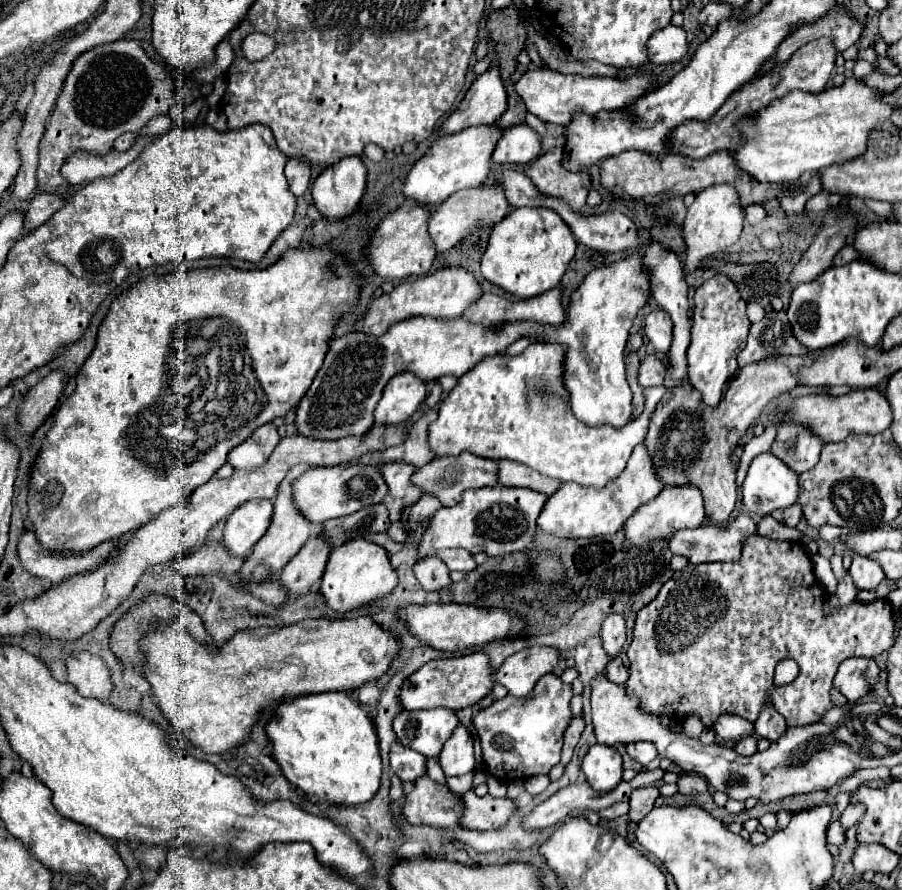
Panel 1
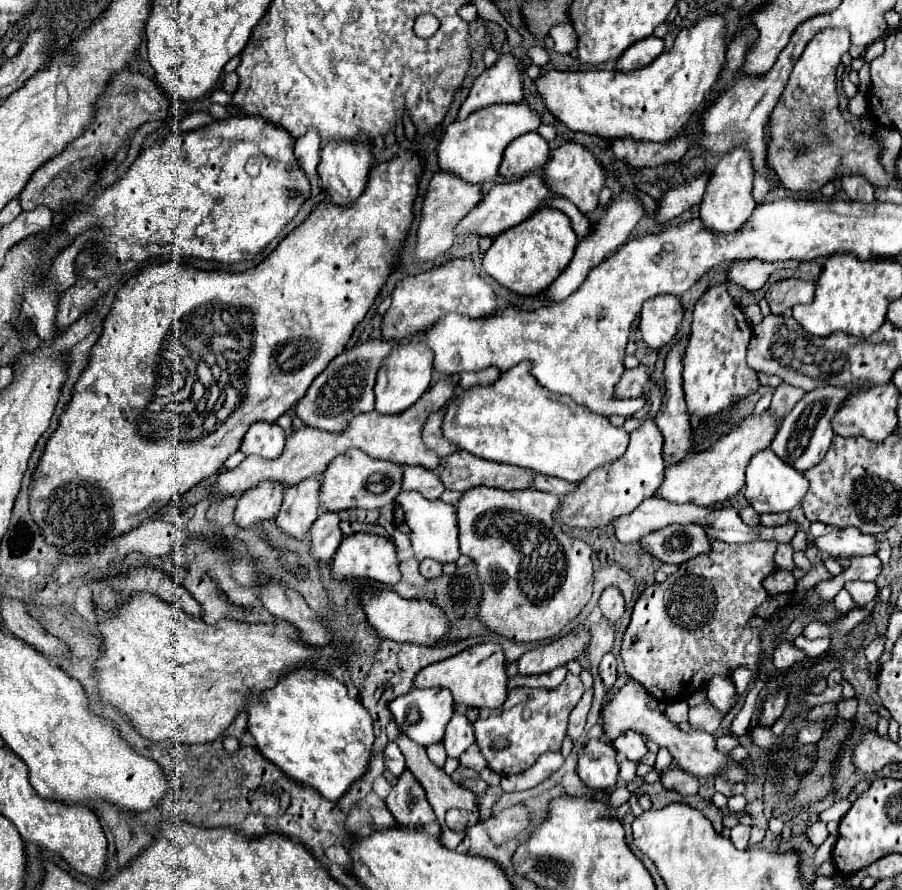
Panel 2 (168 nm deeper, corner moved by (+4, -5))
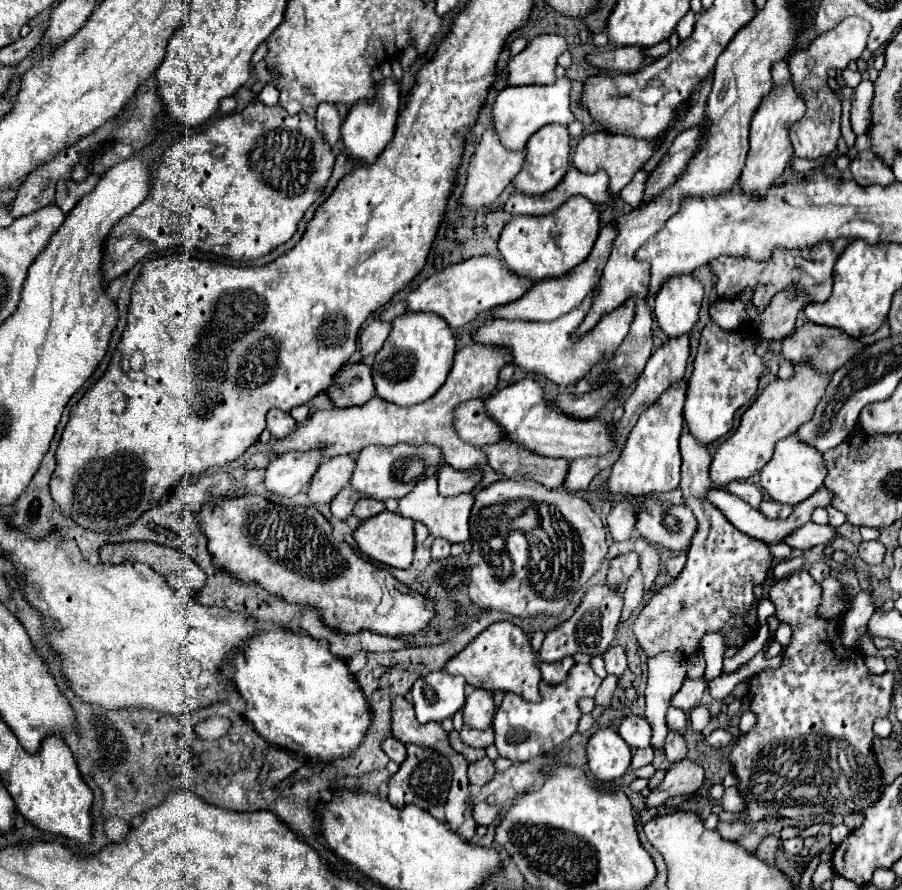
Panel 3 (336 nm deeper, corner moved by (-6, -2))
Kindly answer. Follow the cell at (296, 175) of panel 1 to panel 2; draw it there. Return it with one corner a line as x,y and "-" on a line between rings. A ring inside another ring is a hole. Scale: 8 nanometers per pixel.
309,131
307,135
295,141
295,159
301,165
305,177
313,177
317,173
319,151
321,151
321,141
317,139
317,131

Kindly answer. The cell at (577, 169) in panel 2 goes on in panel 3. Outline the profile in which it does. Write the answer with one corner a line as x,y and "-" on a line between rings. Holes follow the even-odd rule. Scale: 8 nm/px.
593,132
587,134
575,150
573,156
573,164
577,170
581,172
597,172
599,168
607,168
609,174
609,190
613,194
619,194
623,190
623,186
627,186
633,178
633,174
653,156
653,152
657,150
661,138
647,138
647,140
639,140
639,138
629,138
629,136
617,136
613,132

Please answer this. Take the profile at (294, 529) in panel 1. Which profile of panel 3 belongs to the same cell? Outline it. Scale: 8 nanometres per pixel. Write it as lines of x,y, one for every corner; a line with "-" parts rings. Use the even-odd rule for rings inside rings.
341,454
333,460
325,460
307,488
311,502
321,504
323,500
333,500
339,494
339,490
349,484
353,470
355,454

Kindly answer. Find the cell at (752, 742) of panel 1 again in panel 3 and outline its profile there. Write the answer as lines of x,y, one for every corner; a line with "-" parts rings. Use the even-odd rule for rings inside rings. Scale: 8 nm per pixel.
717,728
717,730
713,730
711,734
705,736
705,744
709,744
709,746
715,748
715,750
729,746
731,740
733,740
733,736
731,736
727,730
723,730
723,728

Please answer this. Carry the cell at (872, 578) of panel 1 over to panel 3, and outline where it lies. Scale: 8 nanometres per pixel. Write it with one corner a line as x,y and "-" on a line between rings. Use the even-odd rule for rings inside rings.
871,540
871,542
861,542
859,544
859,556
869,564
869,566
875,566
875,564
881,564
883,562
883,554
885,554
885,546
879,542
879,540

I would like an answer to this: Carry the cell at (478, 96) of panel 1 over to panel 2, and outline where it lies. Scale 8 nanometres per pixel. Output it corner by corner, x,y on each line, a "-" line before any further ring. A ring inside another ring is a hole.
501,55
499,61
485,69
469,91
469,97
459,109
457,121
467,119
473,111
479,111
489,105
509,105
523,99
521,73
523,65
531,65
531,59
519,59
513,55

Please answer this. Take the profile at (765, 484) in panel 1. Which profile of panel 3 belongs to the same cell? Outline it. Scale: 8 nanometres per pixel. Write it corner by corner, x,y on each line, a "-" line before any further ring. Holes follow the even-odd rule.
789,436
789,438
783,438
777,442
773,458
761,468
759,476
761,476
763,490
771,496
771,500
795,506
823,486
827,468
823,462
823,454
815,446
801,442
797,436

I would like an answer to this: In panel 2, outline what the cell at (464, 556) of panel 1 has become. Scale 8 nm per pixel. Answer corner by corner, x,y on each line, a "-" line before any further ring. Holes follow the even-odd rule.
417,491
401,493
395,501
395,523
397,527
407,527
407,535
411,539
415,559
435,559
439,563
455,563
459,559
459,543
457,543
457,523
455,523
455,507
443,501
429,501

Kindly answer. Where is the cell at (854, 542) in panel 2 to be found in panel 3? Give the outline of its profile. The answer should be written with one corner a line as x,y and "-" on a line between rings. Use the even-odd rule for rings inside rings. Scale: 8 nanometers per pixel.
813,522
797,528
793,534
789,534
785,538
785,544
789,544
791,548
799,548
799,550
807,550
807,548
813,548
817,544
825,546
829,544
833,538
837,536
835,528
833,526
817,526

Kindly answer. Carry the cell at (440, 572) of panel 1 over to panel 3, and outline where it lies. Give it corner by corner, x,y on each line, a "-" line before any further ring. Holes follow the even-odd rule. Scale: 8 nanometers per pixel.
437,538
431,546
431,558
447,558
449,556
449,546
451,544
447,544
447,540

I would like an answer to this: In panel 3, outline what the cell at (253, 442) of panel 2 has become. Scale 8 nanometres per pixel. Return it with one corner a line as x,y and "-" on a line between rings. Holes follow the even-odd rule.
279,408
269,410
269,414
267,414
267,430
271,432
273,438
285,438
291,432
295,432
295,428
297,428
297,422
293,420
293,416
289,412
279,410

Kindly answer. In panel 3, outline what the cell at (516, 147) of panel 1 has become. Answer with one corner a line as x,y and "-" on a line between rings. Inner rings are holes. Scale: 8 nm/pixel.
547,124
541,130
537,130
529,140
529,152
525,164
521,172
513,178
515,190
525,196
539,196
555,188
555,184
559,184
559,180
565,176
569,168
569,150
571,150
571,136
567,132
567,126

